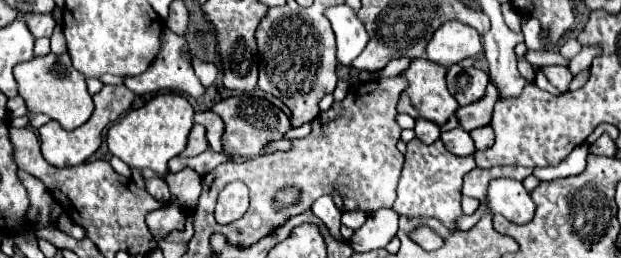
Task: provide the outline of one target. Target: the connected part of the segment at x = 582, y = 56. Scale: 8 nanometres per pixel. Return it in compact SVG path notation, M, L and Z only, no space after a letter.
M599 45L583 47L583 49L581 49L573 59L571 59L569 71L571 71L573 75L577 75L579 71L589 69L589 67L591 67L591 63L593 63L593 59L595 59L595 57L599 57L599 55L601 55L601 47L599 47Z

